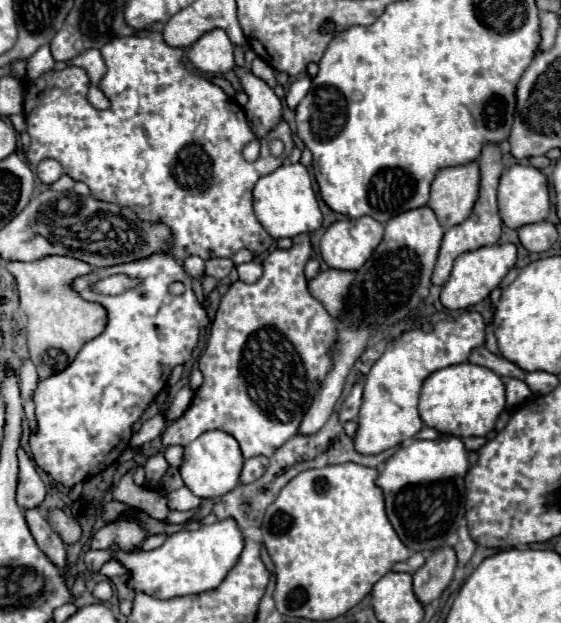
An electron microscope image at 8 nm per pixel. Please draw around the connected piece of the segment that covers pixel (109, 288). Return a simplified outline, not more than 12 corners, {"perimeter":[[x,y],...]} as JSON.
{"perimeter":[[128,276],[100,280],[94,290],[100,294],[122,294],[138,280]]}

